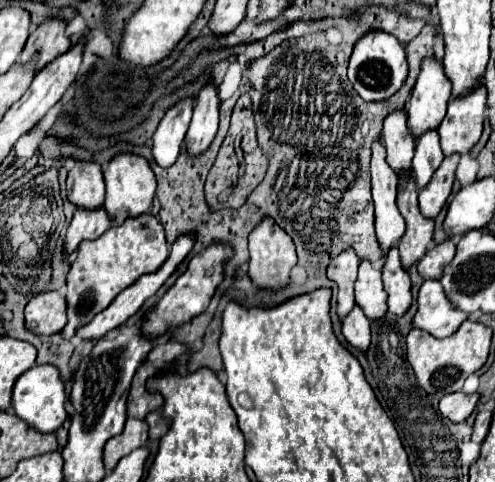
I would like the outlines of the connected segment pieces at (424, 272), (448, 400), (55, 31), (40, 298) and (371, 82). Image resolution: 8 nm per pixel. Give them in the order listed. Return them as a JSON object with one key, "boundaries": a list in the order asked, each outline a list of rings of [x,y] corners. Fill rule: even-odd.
{"boundaries":[[[[445,240],[443,244],[437,244],[435,248],[425,252],[425,256],[417,264],[417,272],[423,276],[423,280],[439,280],[443,268],[453,260],[453,256],[455,256],[455,242]]],[[[455,392],[455,394],[445,394],[439,402],[439,410],[445,418],[453,420],[453,422],[465,422],[469,418],[469,414],[475,410],[479,400],[479,394],[463,394],[463,392]]],[[[45,18],[33,30],[33,34],[27,38],[25,48],[19,54],[19,62],[27,62],[27,60],[31,60],[31,56],[35,52],[39,52],[41,56],[37,60],[37,70],[41,70],[55,56],[67,52],[69,46],[71,46],[71,38],[65,34],[65,28],[67,28],[65,20],[61,20],[61,18]]],[[[61,292],[35,294],[25,308],[25,326],[33,334],[49,336],[63,330],[67,324],[67,300]]],[[[369,30],[363,34],[355,46],[349,60],[349,82],[357,90],[357,94],[367,100],[385,100],[391,98],[407,78],[407,60],[401,42],[383,30]]]]}

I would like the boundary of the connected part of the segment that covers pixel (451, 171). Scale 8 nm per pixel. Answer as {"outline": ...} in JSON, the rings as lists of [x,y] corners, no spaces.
{"outline":[[[449,156],[441,162],[441,166],[437,168],[437,172],[433,174],[431,182],[419,192],[419,208],[423,212],[423,216],[427,218],[435,218],[439,214],[439,210],[445,206],[449,194],[451,194],[451,186],[455,180],[455,170],[459,164],[461,156]]]}

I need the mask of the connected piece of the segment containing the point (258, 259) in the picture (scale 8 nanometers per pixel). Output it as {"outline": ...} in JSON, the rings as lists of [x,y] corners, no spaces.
{"outline":[[[267,216],[249,234],[249,276],[257,286],[279,288],[289,282],[289,272],[297,264],[295,246],[289,234]]]}

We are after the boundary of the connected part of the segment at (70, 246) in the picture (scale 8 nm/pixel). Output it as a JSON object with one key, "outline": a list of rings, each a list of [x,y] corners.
{"outline":[[[103,206],[97,208],[97,212],[75,212],[65,236],[65,250],[69,254],[75,252],[83,240],[99,238],[109,226],[111,220],[109,214],[103,210]]]}

